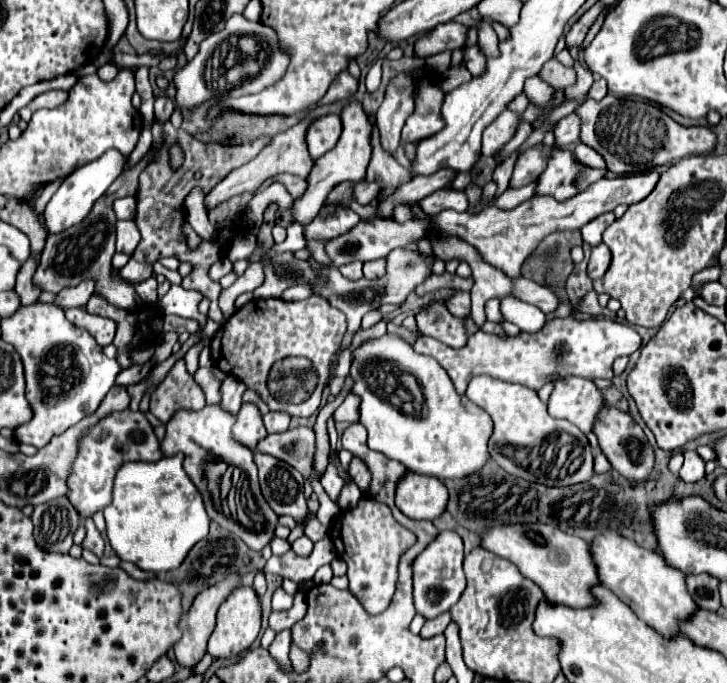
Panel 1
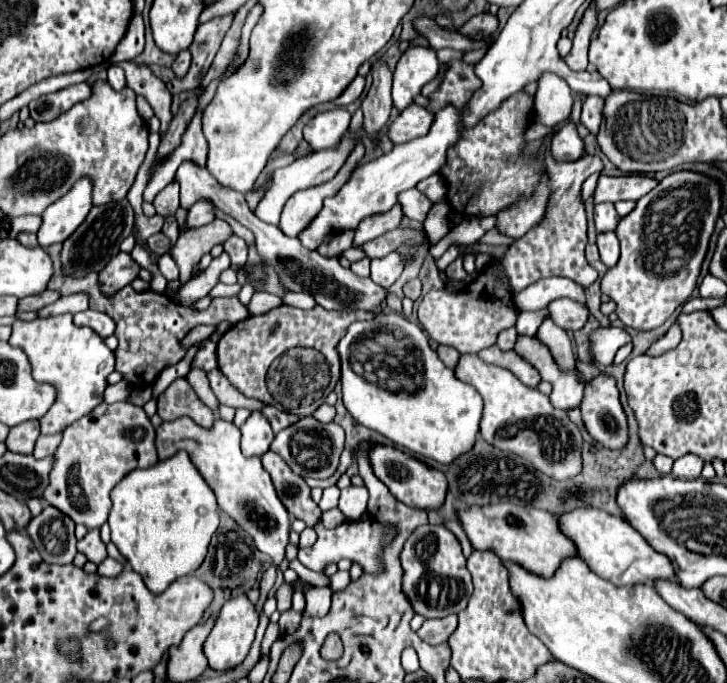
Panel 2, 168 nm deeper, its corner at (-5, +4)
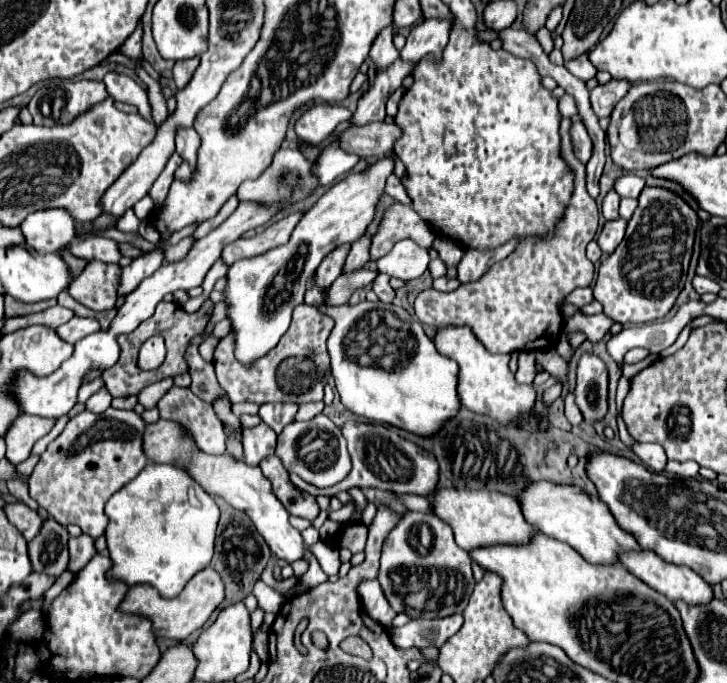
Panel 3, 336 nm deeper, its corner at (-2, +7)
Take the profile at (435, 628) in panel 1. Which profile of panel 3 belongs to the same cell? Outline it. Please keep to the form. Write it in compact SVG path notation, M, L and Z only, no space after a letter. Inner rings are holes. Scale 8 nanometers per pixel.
M450 615L444 619L412 619L404 627L392 629L392 643L400 649L408 647L442 647L462 627L462 615Z

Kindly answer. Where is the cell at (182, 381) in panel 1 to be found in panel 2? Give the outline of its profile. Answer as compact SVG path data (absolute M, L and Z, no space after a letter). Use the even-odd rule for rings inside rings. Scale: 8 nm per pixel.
M177 378L157 398L157 414L163 420L177 420L181 416L189 416L199 426L211 426L215 420L211 408L199 400L199 396L189 386L187 378Z

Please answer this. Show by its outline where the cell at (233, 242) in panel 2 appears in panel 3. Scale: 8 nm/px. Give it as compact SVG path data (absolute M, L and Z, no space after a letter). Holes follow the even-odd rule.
M290 213L282 221L272 223L266 231L258 233L256 237L250 237L250 239L240 237L238 241L234 241L234 243L230 243L230 245L224 247L222 261L230 267L236 259L256 257L256 255L262 255L262 253L278 247L278 245L288 243L290 233L296 227L296 223L300 221L300 217L302 217L302 213Z

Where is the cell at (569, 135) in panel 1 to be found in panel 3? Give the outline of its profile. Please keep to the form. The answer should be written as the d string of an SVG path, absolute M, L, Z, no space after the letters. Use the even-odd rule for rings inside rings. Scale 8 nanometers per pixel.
M610 79L606 85L598 85L590 93L592 109L598 117L610 117L616 103L628 93L630 81L614 81Z

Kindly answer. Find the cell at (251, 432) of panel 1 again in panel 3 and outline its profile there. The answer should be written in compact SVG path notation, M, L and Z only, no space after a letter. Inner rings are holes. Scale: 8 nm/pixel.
M260 423L258 427L244 429L242 445L244 445L244 461L246 461L246 465L258 465L264 457L274 455L276 433L272 429L268 429L268 425Z

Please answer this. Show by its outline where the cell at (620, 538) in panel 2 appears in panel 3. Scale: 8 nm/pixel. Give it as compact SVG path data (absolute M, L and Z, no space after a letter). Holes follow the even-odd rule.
M536 481L526 485L516 499L520 501L522 513L534 529L542 531L548 537L560 539L576 549L586 561L592 563L618 563L618 555L624 551L640 549L634 537L626 531L620 531L610 509L598 499L584 493L578 485L556 485L552 481Z

